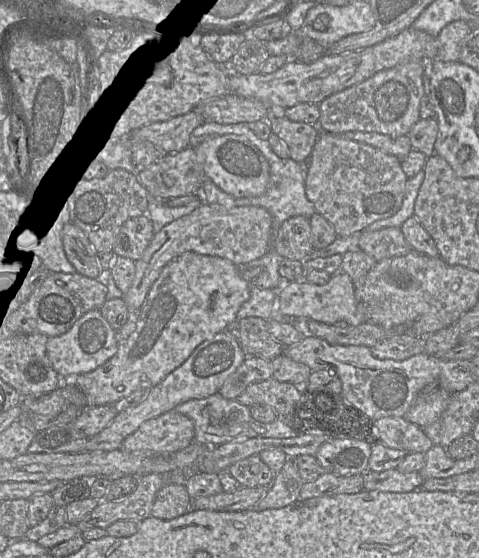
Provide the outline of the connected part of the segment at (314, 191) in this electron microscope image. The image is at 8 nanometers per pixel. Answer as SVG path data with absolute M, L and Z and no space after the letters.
M320 133L305 165L305 194L315 211L334 228L337 237L347 237L375 221L394 216L401 208L408 177L403 172L400 159L367 144L341 135Z

